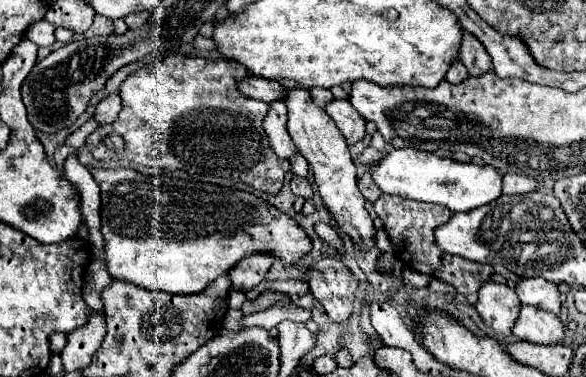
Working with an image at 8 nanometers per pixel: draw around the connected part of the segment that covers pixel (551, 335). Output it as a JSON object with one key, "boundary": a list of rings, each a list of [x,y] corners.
{"boundary":[[[521,306],[519,320],[513,330],[515,338],[531,344],[561,344],[565,340],[563,322],[559,316],[539,310],[535,306]]]}

